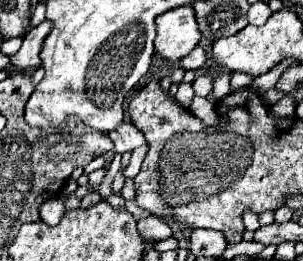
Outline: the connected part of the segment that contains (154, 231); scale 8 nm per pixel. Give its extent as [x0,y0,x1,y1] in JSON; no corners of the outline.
[138,216,172,242]

